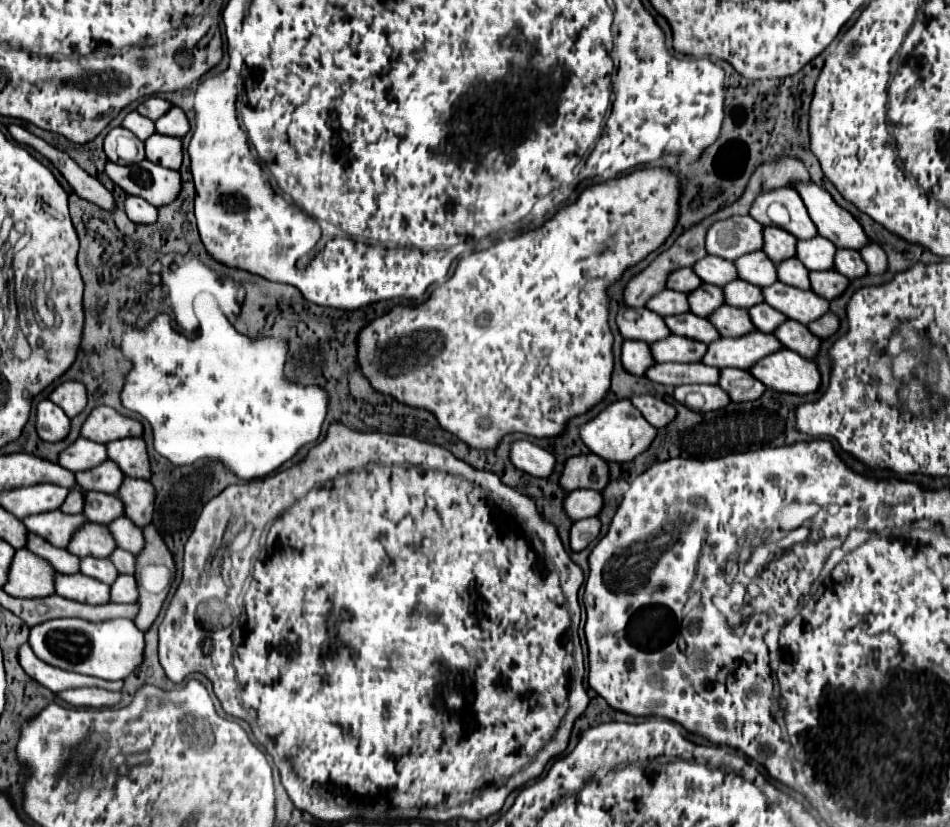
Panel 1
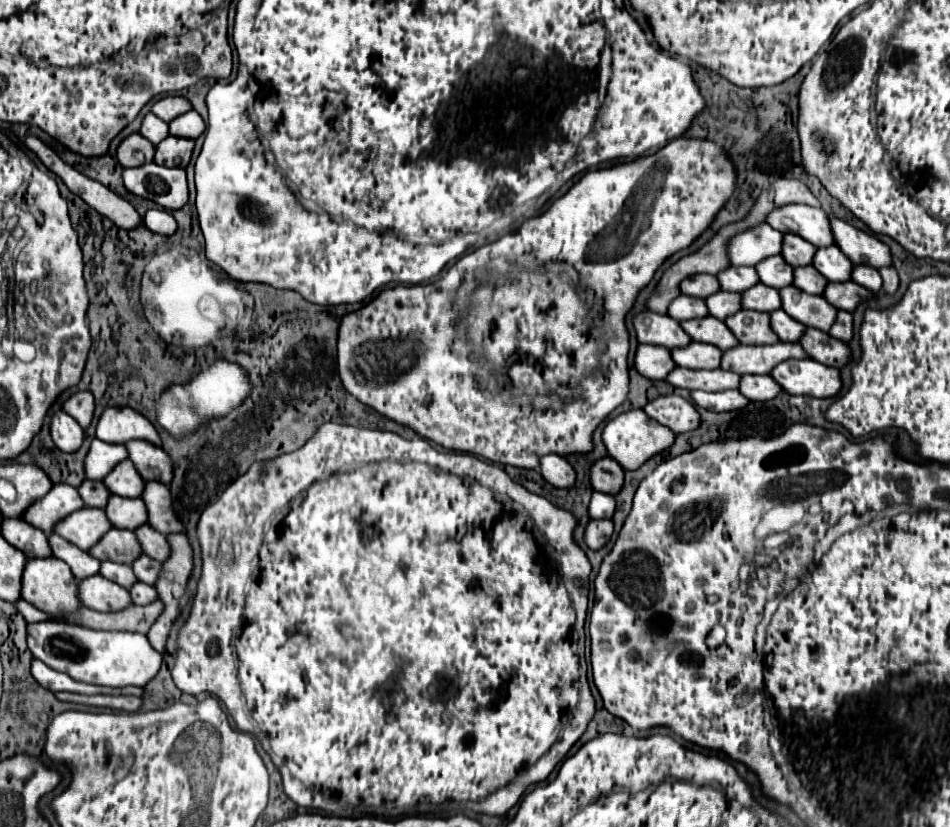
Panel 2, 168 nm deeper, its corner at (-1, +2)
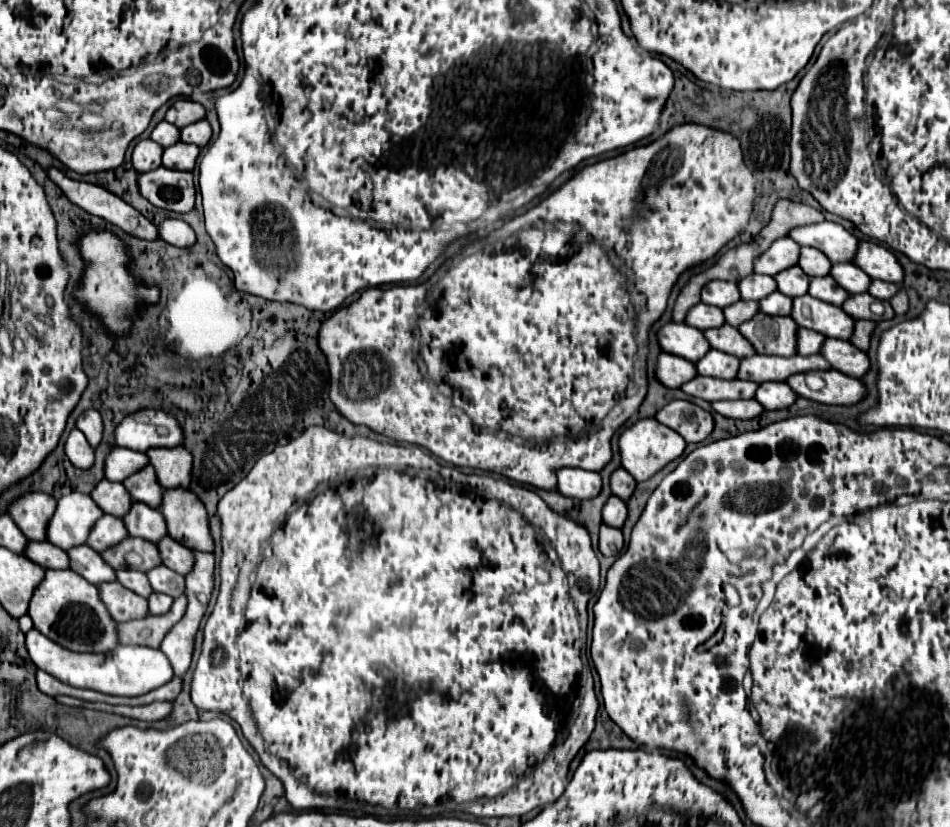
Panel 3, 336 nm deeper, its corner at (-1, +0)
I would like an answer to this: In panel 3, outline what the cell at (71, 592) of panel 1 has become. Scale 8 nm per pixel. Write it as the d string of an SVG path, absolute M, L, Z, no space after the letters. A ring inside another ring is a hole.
M118 581L98 585L98 595L100 595L100 601L106 605L110 617L118 623L130 621L130 619L140 619L148 613L146 599L132 593L130 589L122 587Z

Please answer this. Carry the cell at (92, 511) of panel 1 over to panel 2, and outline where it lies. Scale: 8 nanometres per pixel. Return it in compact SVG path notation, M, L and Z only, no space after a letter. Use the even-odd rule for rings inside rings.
M112 495L106 505L106 515L118 529L138 529L146 525L146 505L142 499L126 499Z

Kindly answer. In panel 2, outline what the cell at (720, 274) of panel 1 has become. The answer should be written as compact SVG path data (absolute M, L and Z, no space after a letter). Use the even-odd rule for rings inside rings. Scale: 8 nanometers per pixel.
M728 267L716 277L724 291L734 291L734 293L742 293L742 289L750 289L750 285L760 283L760 277L754 267Z

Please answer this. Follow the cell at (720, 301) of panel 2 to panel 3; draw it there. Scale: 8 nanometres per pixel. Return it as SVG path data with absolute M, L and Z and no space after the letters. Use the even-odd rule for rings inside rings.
M740 299L738 303L732 303L730 307L724 307L722 311L724 311L726 323L732 325L732 327L738 327L740 323L744 323L744 319L752 319L758 313L758 303Z

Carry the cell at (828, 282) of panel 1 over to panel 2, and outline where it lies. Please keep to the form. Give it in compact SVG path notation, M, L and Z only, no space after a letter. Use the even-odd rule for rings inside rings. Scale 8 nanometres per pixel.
M854 281L828 283L824 291L826 301L830 301L836 309L846 309L850 313L864 301L864 295L866 295L866 289Z

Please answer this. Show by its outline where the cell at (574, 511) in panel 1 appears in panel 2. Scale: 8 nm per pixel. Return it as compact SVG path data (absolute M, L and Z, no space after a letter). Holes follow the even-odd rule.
M594 491L592 501L590 501L590 517L592 519L612 519L614 505L616 505L616 501L612 495Z

